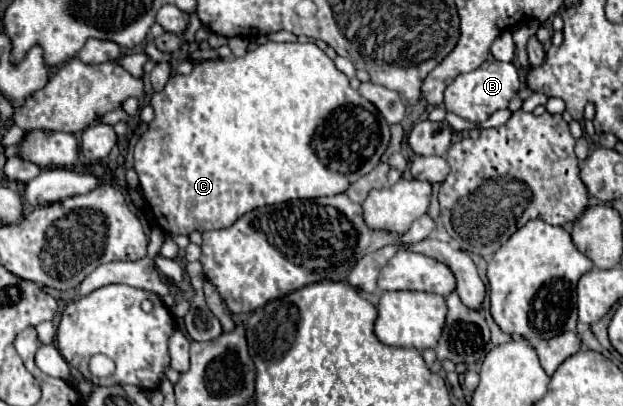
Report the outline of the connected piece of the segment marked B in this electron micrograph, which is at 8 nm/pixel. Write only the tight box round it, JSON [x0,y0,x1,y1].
[445,58,519,122]

